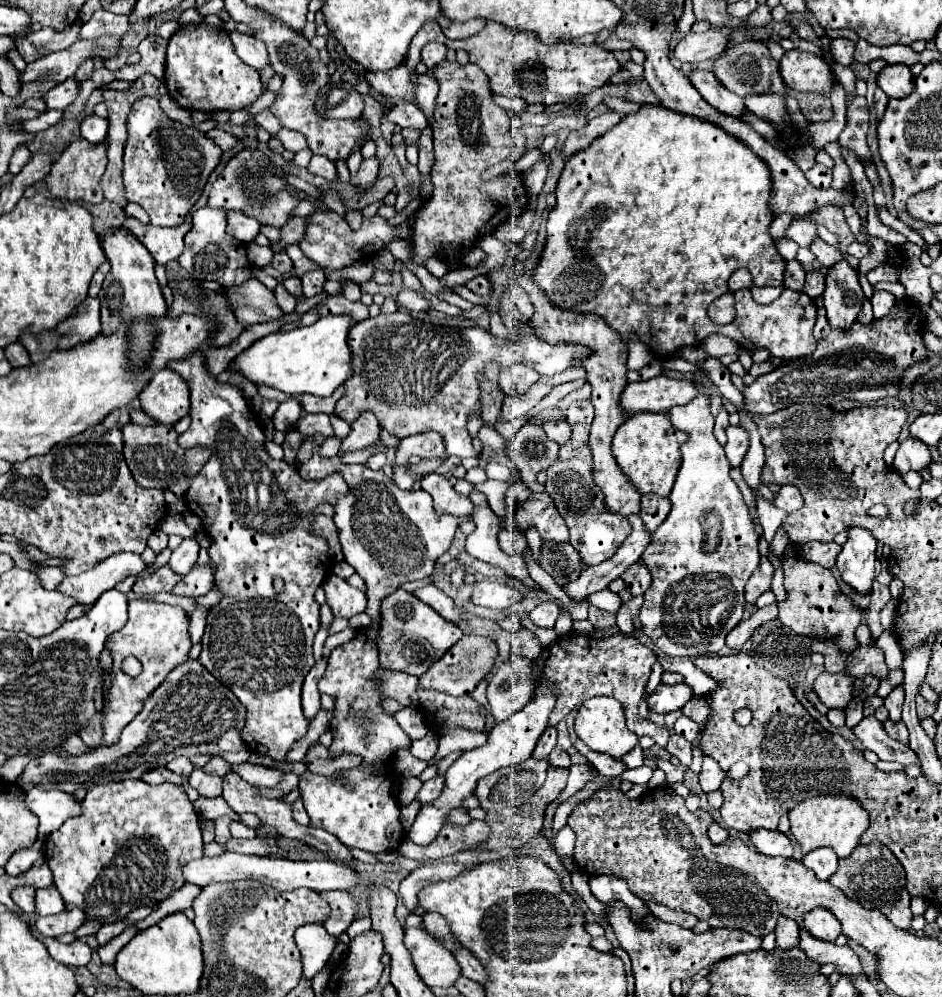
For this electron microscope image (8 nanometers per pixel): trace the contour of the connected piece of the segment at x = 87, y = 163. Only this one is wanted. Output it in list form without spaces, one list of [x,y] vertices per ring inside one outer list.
[[[81,137],[77,141],[73,141],[51,167],[51,173],[47,177],[49,191],[55,197],[65,197],[69,201],[81,199],[81,201],[87,201],[87,203],[101,203],[103,191],[99,187],[99,179],[101,179],[101,175],[105,171],[105,165],[107,165],[107,153],[105,153],[107,147],[105,145],[107,143],[91,145]]]

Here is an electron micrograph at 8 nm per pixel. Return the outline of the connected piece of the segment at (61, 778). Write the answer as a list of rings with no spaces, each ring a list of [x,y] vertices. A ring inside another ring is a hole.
[[[187,659],[165,677],[165,683],[161,683],[153,695],[149,695],[137,717],[123,729],[117,743],[81,755],[69,755],[65,749],[45,753],[29,761],[21,781],[41,789],[75,793],[79,787],[91,789],[91,785],[111,783],[111,779],[141,779],[149,769],[165,767],[171,759],[181,755],[193,757],[197,753],[211,753],[221,755],[233,765],[247,763],[251,751],[239,735],[243,725],[245,707],[237,697],[197,659]]]

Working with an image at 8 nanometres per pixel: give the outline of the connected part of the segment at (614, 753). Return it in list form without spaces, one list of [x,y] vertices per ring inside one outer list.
[[[593,697],[593,699],[587,699],[579,707],[579,713],[577,713],[577,719],[575,719],[575,733],[593,751],[607,753],[607,755],[611,755],[615,759],[621,759],[639,741],[637,735],[633,735],[627,729],[627,725],[625,725],[625,709],[621,707],[621,703],[617,703],[617,699],[611,699],[611,697]]]

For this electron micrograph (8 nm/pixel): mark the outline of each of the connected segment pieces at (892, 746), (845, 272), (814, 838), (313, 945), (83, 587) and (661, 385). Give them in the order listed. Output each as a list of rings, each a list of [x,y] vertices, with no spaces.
[[[873,715],[865,717],[857,727],[853,727],[853,731],[867,749],[879,755],[881,761],[895,761],[901,765],[921,765],[919,755],[911,749],[911,745],[891,739],[883,731],[883,725]]]
[[[841,261],[829,269],[823,299],[827,319],[833,329],[847,331],[857,321],[865,295],[859,285],[857,271],[847,261]]]
[[[817,795],[797,803],[797,807],[789,811],[789,821],[791,835],[801,843],[805,853],[817,847],[831,847],[839,857],[847,857],[859,845],[859,837],[869,827],[871,817],[851,795]]]
[[[303,925],[295,931],[295,941],[301,951],[303,977],[313,981],[313,977],[327,965],[333,949],[339,942],[337,937],[331,937],[323,925]]]
[[[130,552],[117,553],[81,575],[65,577],[59,589],[63,593],[73,595],[79,603],[95,603],[103,591],[113,589],[129,575],[139,575],[143,569],[145,563],[141,555],[133,555]]]
[[[653,377],[639,383],[629,383],[621,395],[621,405],[629,413],[637,411],[669,411],[675,405],[691,403],[697,395],[697,385],[689,379]]]

